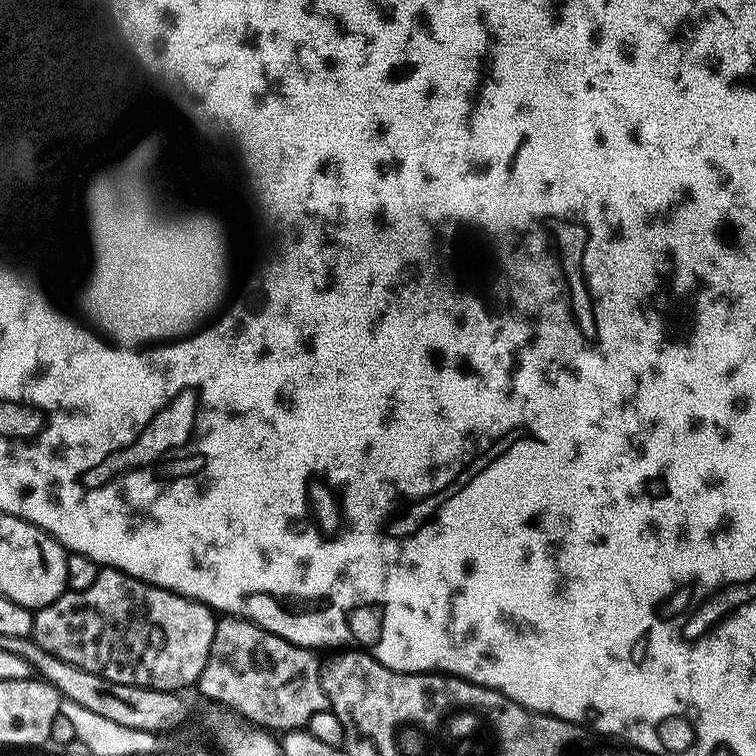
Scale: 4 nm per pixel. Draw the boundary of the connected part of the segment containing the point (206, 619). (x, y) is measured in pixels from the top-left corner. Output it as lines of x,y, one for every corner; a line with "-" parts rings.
101,567
98,578
94,578
94,586
81,592
65,591
54,603
33,615
31,639
42,646
42,650
62,658
62,662
90,670
90,674
98,674
110,682
179,693
184,690
180,688
191,684
193,687
199,681
210,654
210,642
214,642
217,619
217,613
199,600
179,596
116,568

